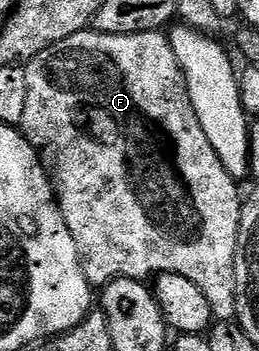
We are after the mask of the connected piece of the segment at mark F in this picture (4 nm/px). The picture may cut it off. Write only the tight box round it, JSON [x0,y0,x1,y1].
[20,31,243,322]

